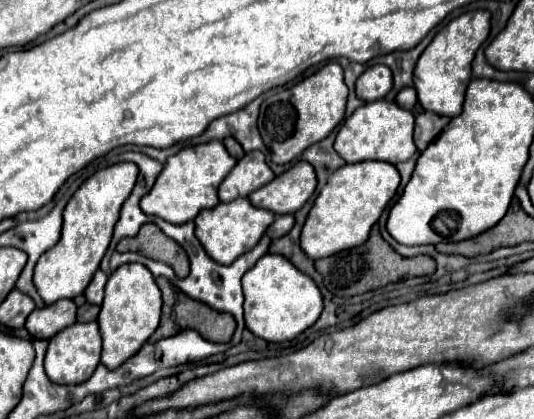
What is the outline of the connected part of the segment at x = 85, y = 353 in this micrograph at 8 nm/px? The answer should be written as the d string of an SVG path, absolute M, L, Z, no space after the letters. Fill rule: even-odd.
M75 322L49 340L45 356L45 372L55 384L81 384L91 378L101 356L101 334L97 322Z

